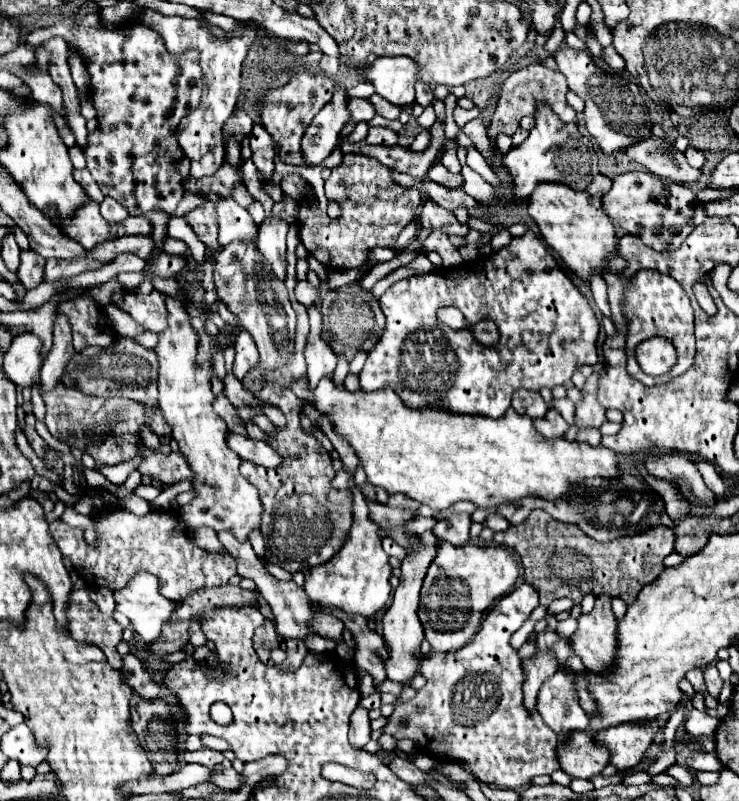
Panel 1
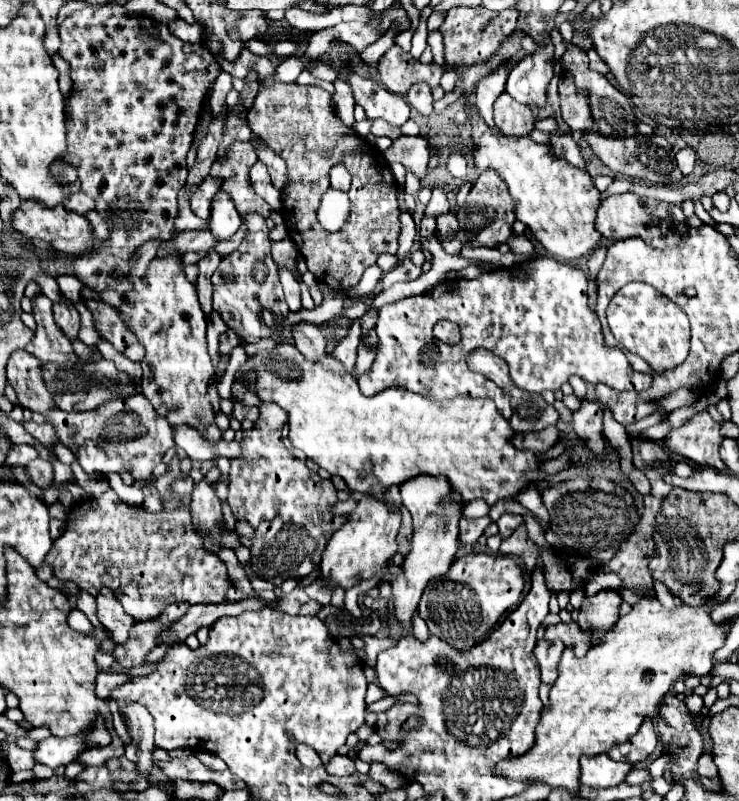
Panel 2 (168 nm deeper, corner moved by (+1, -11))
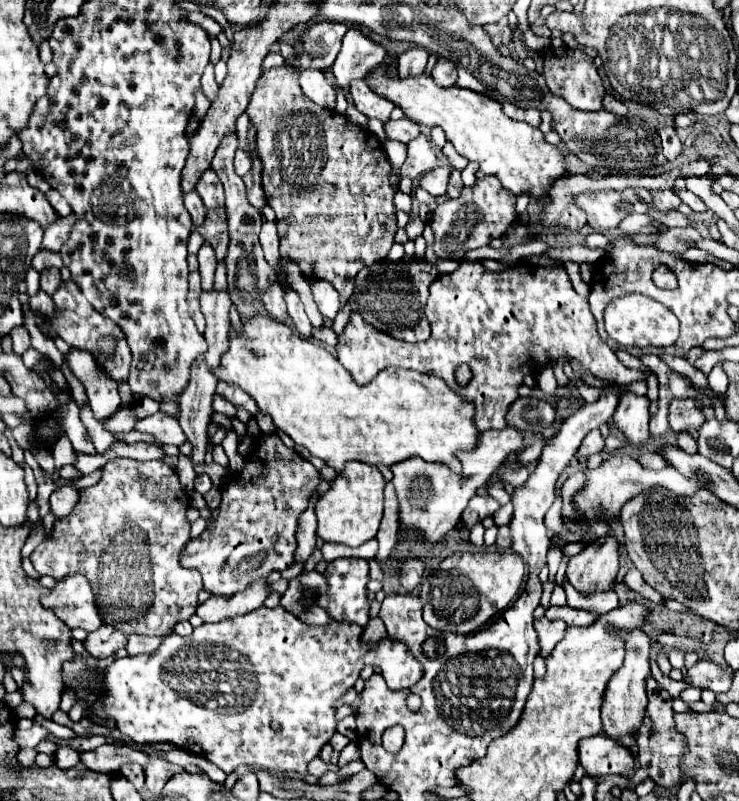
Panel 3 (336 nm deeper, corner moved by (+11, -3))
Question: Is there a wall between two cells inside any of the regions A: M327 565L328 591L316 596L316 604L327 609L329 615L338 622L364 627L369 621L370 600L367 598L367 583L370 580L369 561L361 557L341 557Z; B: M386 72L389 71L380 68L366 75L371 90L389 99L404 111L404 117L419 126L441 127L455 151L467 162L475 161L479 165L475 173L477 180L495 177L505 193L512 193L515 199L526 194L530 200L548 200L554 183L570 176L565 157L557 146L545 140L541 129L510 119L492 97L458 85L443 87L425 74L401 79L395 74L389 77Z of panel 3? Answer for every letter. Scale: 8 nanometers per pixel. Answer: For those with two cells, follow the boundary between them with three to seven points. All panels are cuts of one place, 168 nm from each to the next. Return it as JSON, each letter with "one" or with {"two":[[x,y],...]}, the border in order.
{"A":"one","B":"one"}

